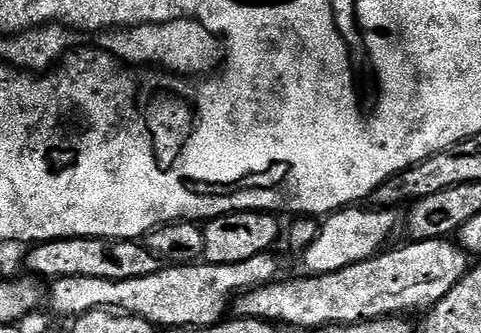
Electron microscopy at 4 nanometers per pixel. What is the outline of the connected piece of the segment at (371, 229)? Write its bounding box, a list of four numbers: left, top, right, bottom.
[302,206,397,276]

